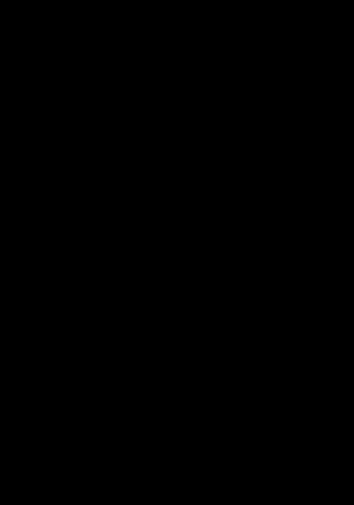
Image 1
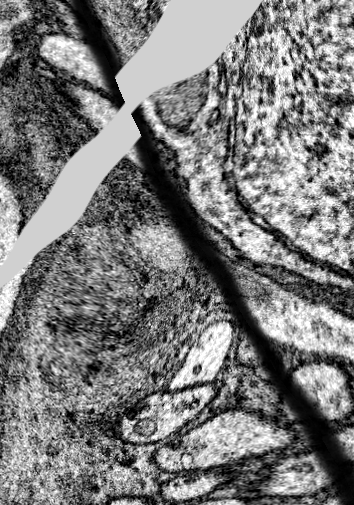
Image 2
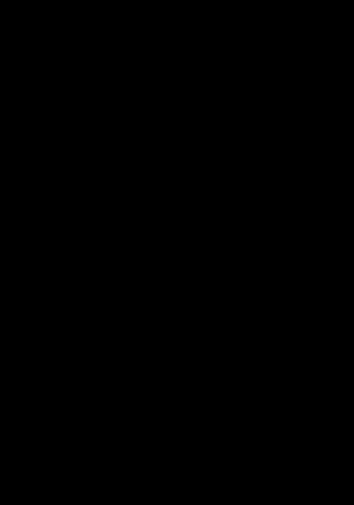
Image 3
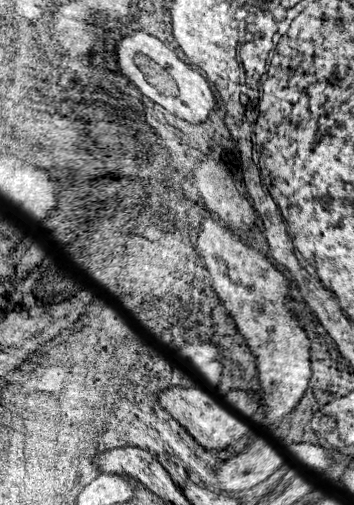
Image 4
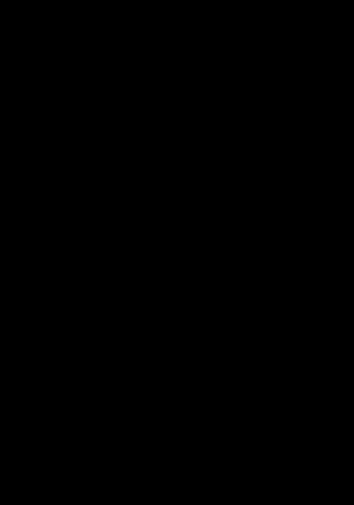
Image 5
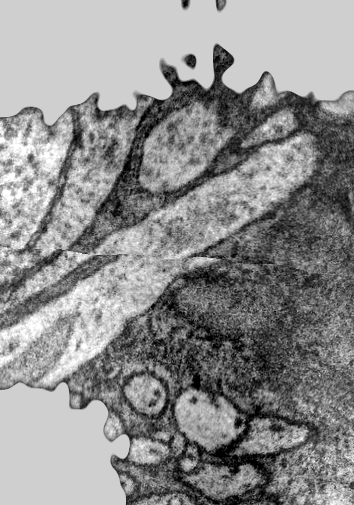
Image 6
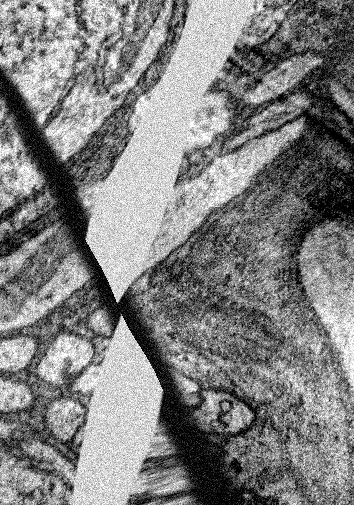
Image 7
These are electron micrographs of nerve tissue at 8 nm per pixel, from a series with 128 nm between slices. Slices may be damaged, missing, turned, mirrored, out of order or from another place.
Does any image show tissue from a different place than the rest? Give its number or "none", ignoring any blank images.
none

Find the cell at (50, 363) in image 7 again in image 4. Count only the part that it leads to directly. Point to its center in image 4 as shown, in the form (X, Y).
(259, 295)

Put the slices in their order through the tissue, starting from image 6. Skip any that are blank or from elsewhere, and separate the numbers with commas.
6, 7, 2, 4

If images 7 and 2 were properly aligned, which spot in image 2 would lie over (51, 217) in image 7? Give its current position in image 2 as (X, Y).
(261, 262)

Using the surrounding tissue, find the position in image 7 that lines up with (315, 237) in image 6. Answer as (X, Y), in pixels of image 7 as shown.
(313, 196)

